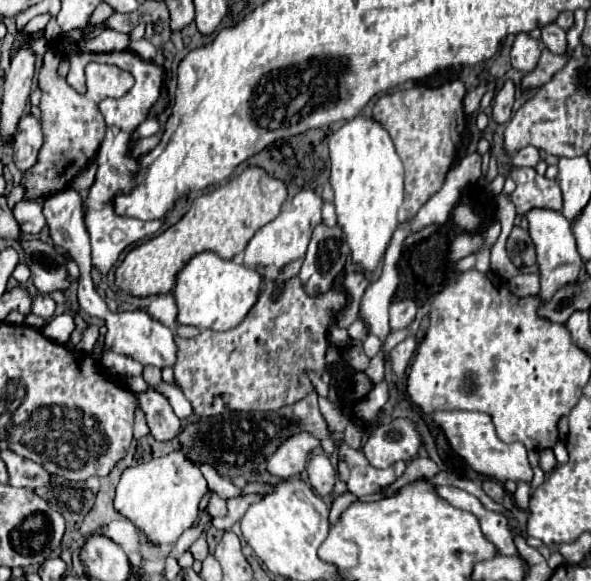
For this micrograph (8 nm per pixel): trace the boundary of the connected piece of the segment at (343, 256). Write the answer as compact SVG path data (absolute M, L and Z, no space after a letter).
M319 223L313 229L311 243L299 271L301 283L307 287L307 293L323 293L343 271L349 257L349 245L341 225L329 227Z

